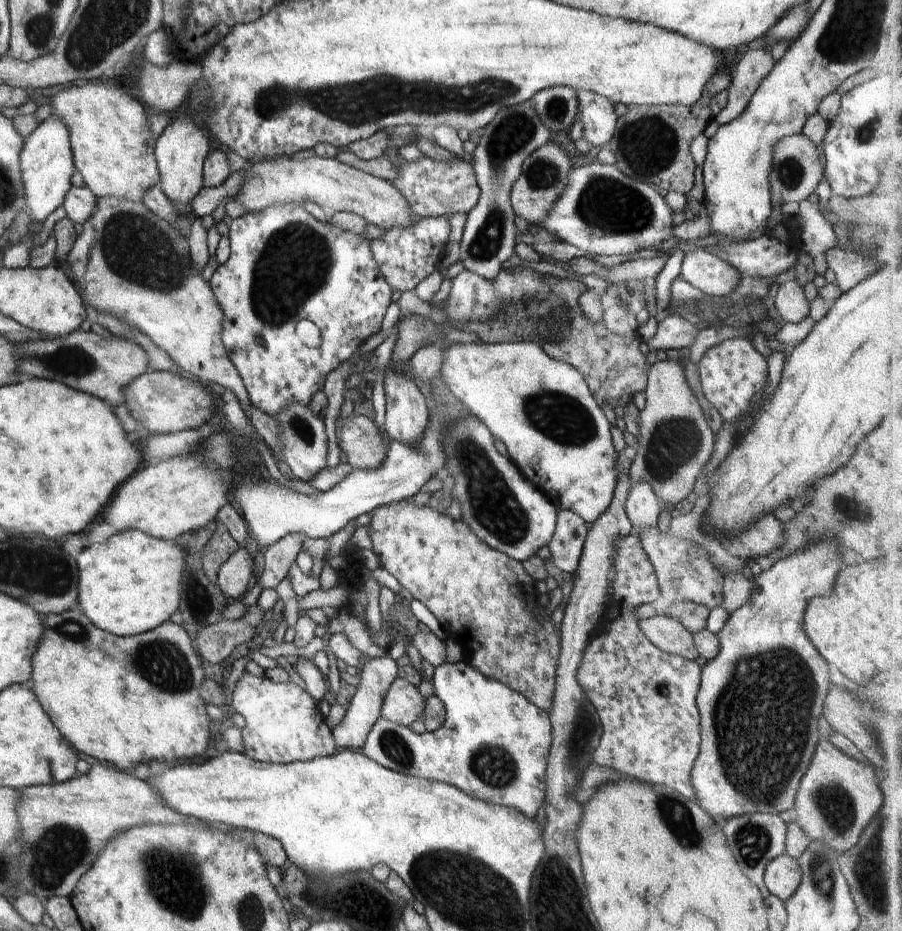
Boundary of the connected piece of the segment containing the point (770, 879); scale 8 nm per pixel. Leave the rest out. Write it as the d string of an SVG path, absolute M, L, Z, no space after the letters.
M784 854L768 863L763 877L769 894L786 902L800 884L801 868L797 860Z

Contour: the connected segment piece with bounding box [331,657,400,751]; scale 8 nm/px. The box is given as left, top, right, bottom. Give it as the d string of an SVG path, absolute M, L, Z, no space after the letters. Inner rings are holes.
M392 657L377 658L367 661L361 681L357 686L357 692L354 694L349 707L347 708L346 716L332 731L338 749L352 749L360 751L366 742L369 730L374 726L374 723L381 717L381 708L384 697L390 690L392 683L398 678L398 669L396 661Z

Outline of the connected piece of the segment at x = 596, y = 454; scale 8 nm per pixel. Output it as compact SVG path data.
M520 342L520 344L475 344L475 343L451 343L445 350L445 362L441 366L440 374L443 381L448 385L452 394L462 401L467 409L481 420L495 438L499 438L507 448L507 456L521 470L521 473L535 486L538 490L550 498L560 509L566 509L580 515L588 524L592 524L597 518L600 518L604 511L610 506L617 483L614 466L618 452L612 442L611 425L608 423L601 406L590 392L584 377L572 365L564 361L557 361L548 356L541 348L532 342Z

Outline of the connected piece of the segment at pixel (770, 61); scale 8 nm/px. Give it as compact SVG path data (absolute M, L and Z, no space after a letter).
M755 44L752 45L744 55L737 56L736 62L730 67L731 83L727 88L728 97L726 107L718 112L713 118L719 125L728 124L744 112L751 96L756 92L762 79L772 70L772 68L774 68L775 61L770 52L770 48L766 48L766 46L760 44Z

